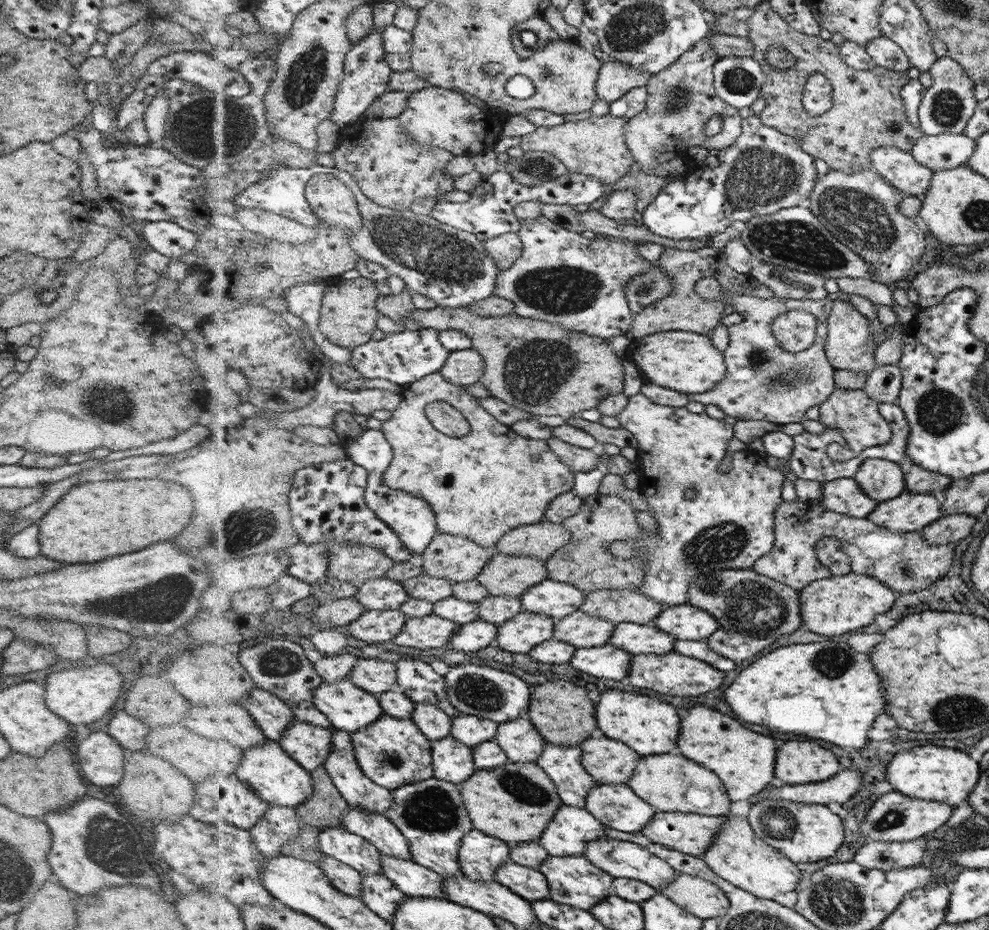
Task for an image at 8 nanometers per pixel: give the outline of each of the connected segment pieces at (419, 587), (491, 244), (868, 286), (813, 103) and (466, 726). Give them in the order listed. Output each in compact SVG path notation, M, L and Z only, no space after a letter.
M422 574L416 578L405 581L406 589L410 592L410 597L414 599L424 599L435 604L446 598L451 598L455 592L456 584L448 581L447 578L434 578L428 574Z
M517 230L496 235L495 238L486 240L484 246L497 262L500 272L510 268L523 252L523 245Z
M842 277L837 278L837 284L840 288L839 293L858 294L858 296L863 296L878 305L892 306L894 304L894 287L884 284L884 282L864 278L848 279L847 277Z
M820 72L812 73L802 92L802 105L810 116L819 117L833 106L832 84Z
M462 714L455 718L453 736L472 749L482 742L493 740L497 735L498 725L488 718Z

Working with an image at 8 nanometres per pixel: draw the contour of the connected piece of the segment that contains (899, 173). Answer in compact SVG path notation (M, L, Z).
M882 147L873 152L871 161L872 169L906 196L928 192L934 173L909 152Z

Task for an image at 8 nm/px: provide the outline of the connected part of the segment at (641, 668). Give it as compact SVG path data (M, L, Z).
M672 651L662 655L634 655L626 677L627 682L636 688L646 688L646 690L654 690L654 692L670 694L670 696L698 696L698 694L706 694L706 692L718 688L722 684L724 676L726 676L724 671L718 670L717 667L710 666L700 659Z

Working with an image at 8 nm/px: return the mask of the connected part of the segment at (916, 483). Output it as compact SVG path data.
M905 459L900 462L901 469L905 473L906 491L914 494L934 493L941 495L952 478L933 470L926 470L925 467L918 466L912 459Z

